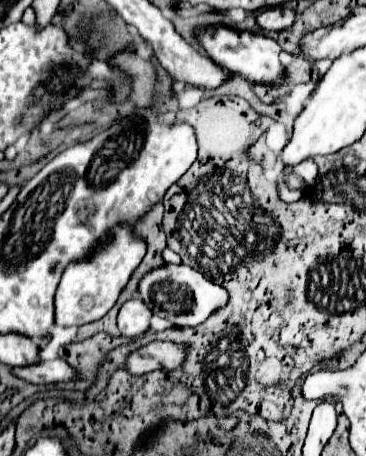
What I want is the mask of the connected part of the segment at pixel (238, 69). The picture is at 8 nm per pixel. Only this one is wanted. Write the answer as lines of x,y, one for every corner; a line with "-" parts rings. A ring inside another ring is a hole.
215,26
199,30
199,42
205,48
205,52
219,64
225,66
229,72
243,76
251,84
263,84
263,86
281,86
287,78
287,70
279,60
281,46
277,40
253,34
253,32
239,32
227,26

